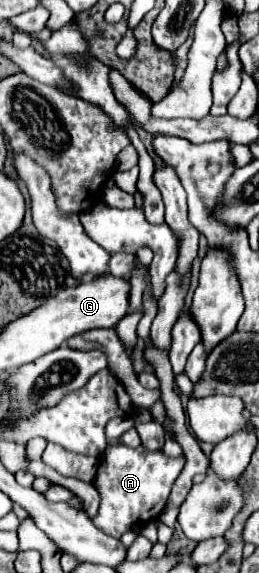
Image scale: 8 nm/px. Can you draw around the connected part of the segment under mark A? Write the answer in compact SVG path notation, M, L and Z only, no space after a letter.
M115 417L107 423L107 449L105 455L99 459L99 469L93 479L93 487L101 495L99 513L93 517L95 527L105 531L107 535L121 539L123 533L131 531L135 523L141 519L159 517L163 507L167 505L171 487L179 477L185 457L167 457L163 451L149 451L145 447L131 449L121 441L121 435L129 429L131 419Z

